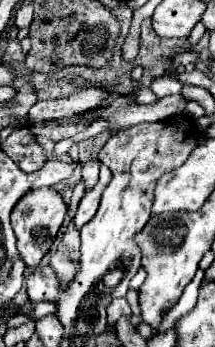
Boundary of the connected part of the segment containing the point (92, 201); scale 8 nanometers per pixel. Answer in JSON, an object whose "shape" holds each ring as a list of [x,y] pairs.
{"shape":[[[102,166],[100,168],[100,180],[96,182],[96,186],[92,190],[88,190],[88,194],[82,198],[80,202],[80,208],[76,212],[76,218],[74,218],[74,224],[76,228],[82,228],[86,222],[90,222],[100,206],[100,196],[102,196],[102,190],[108,186],[108,180],[110,180],[110,168],[108,166]]]}

